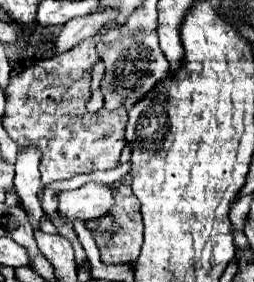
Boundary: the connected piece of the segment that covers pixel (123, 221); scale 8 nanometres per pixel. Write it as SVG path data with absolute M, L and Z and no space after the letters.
M125 175L121 177L119 183L113 185L113 197L115 197L115 205L101 217L111 217L113 219L113 229L111 233L109 231L103 231L99 229L97 221L99 219L91 219L91 221L85 221L85 227L87 231L93 235L99 251L101 251L101 261L105 265L119 265L119 263L133 263L141 251L143 244L143 221L141 215L141 204L137 201L137 197L131 193L131 175Z

